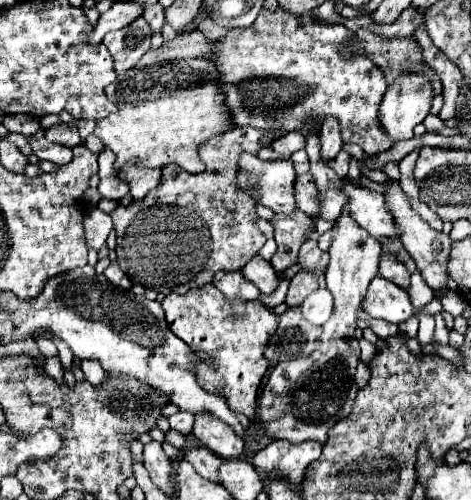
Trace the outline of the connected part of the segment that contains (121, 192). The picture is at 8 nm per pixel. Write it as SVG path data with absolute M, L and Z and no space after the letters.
M104 149L98 157L98 163L100 163L100 171L98 171L98 177L100 177L100 185L98 185L98 191L102 197L108 197L108 199L122 199L126 193L128 193L128 185L126 181L122 181L120 177L116 177L116 169L114 169L114 155L110 149Z

